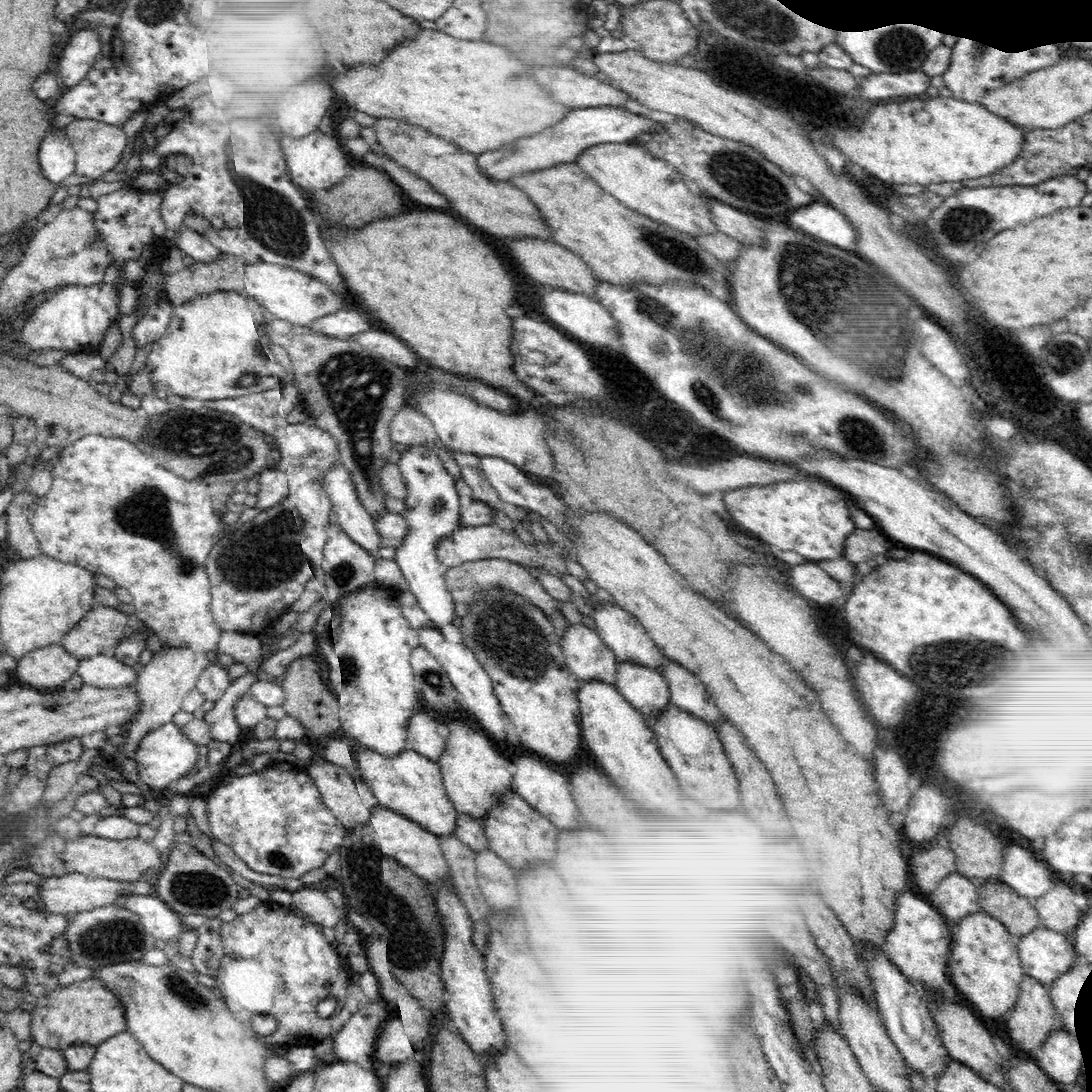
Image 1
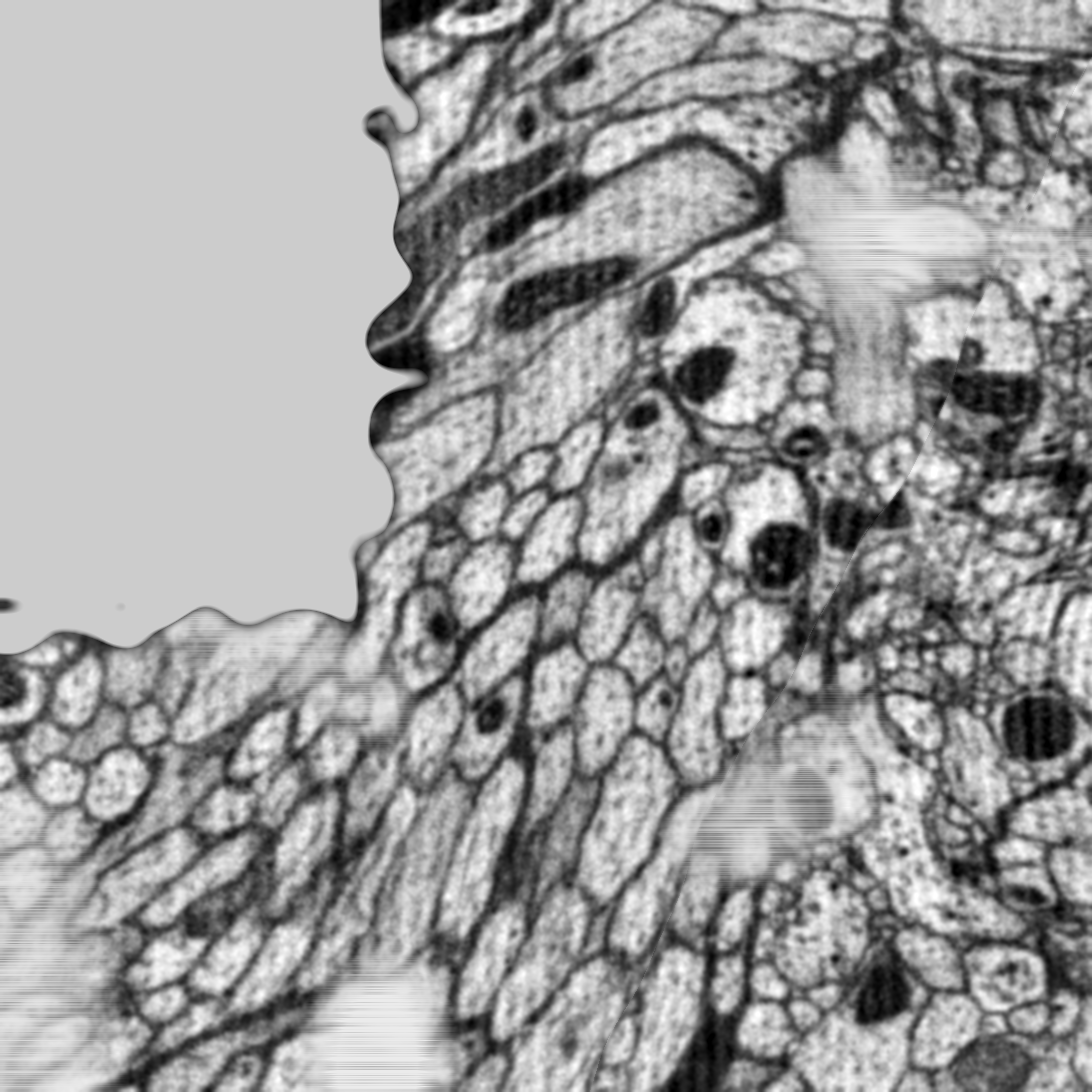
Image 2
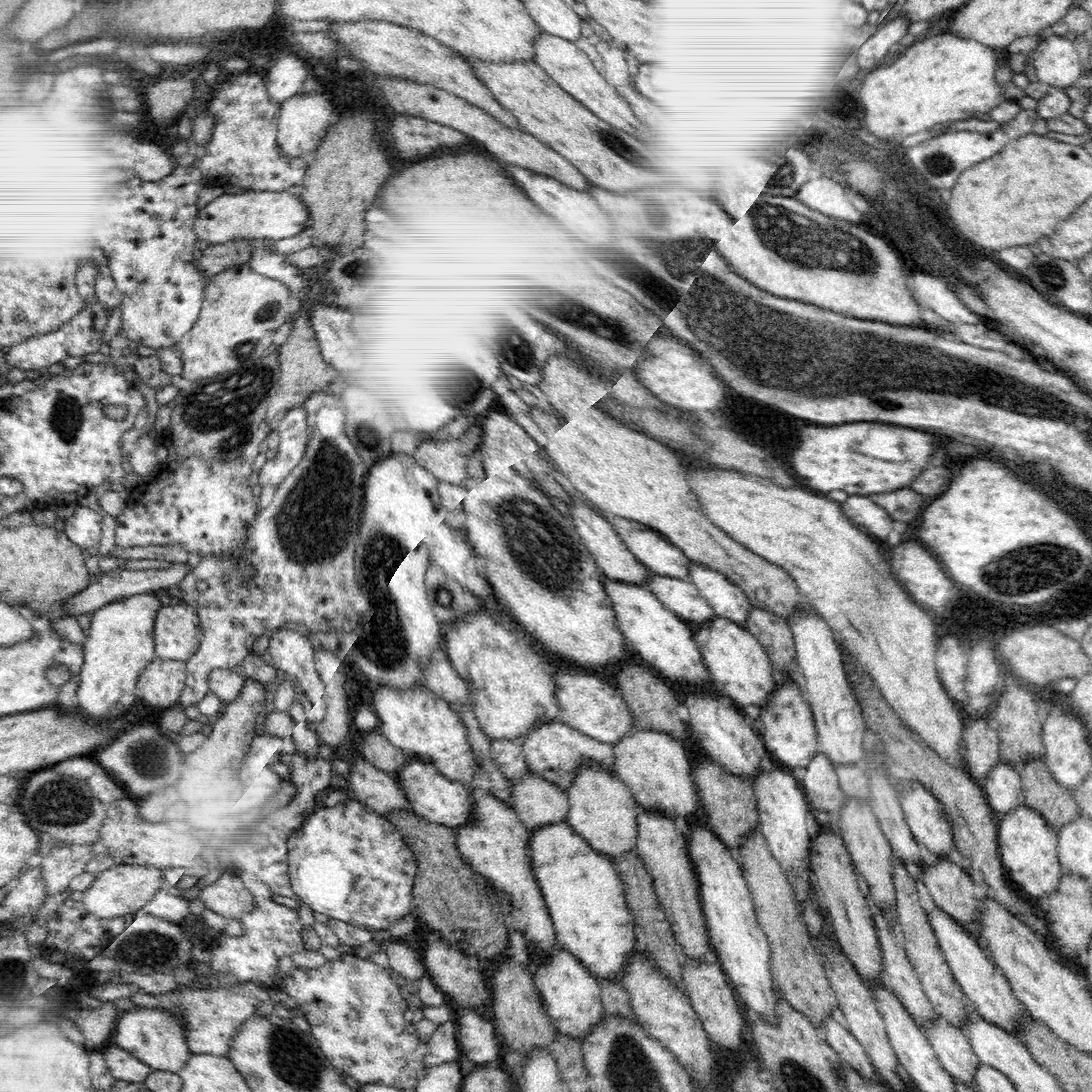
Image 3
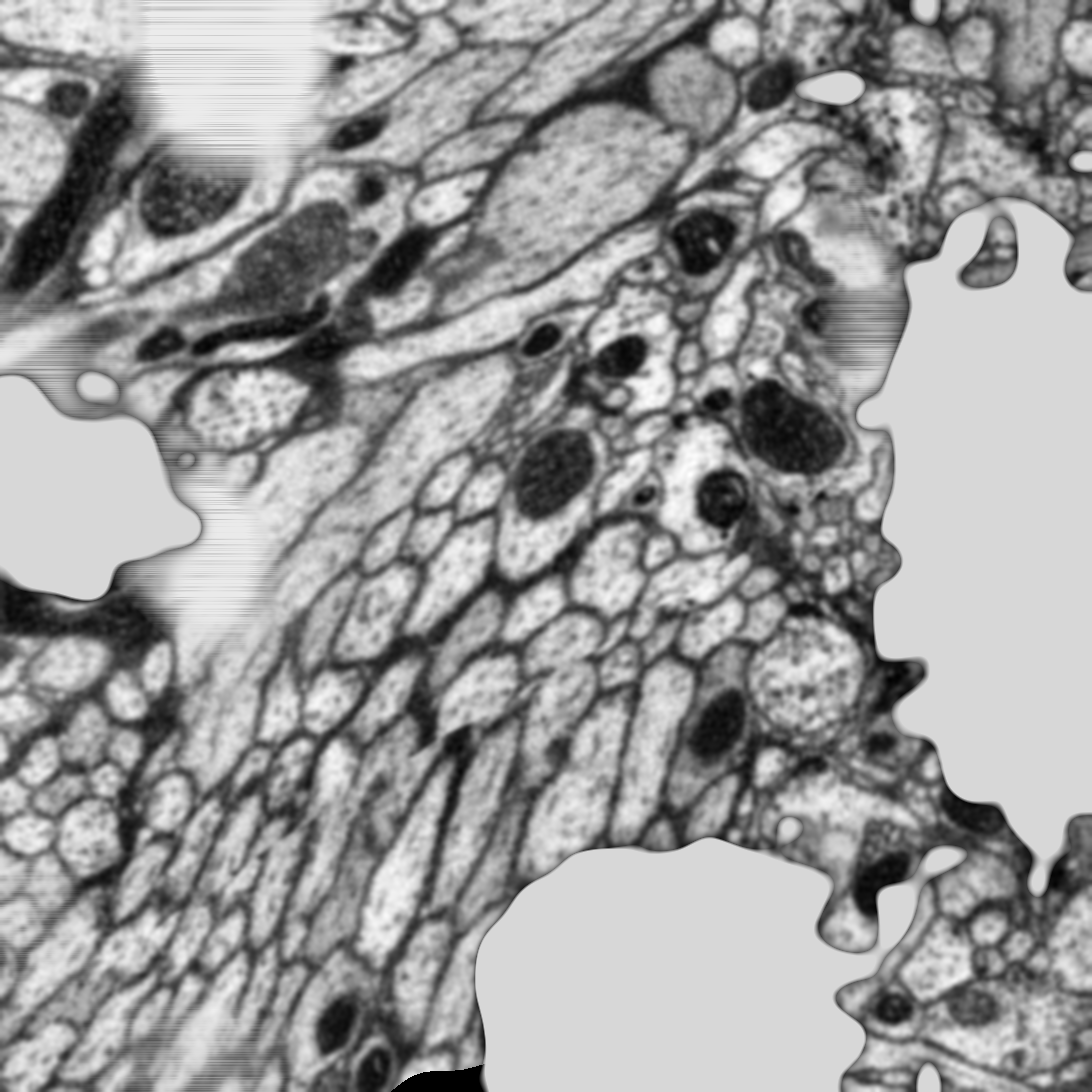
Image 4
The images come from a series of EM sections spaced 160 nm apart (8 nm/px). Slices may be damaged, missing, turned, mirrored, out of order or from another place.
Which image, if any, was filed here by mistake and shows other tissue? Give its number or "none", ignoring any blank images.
none

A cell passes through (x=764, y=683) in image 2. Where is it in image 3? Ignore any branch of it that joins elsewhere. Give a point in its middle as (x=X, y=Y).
(x=429, y=795)

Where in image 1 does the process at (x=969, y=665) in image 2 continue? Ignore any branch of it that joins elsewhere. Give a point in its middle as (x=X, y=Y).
(x=106, y=672)

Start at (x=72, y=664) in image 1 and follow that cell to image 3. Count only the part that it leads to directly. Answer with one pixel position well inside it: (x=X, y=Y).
(x=160, y=685)

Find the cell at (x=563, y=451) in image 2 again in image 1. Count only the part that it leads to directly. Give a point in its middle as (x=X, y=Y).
(x=588, y=660)

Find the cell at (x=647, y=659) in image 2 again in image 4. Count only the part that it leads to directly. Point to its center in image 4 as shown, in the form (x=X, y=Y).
(x=570, y=644)

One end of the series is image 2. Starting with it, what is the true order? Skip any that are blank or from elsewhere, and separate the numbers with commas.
2, 3, 4, 1

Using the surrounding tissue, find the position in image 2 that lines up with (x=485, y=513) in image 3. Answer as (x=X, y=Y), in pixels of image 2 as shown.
(x=653, y=467)

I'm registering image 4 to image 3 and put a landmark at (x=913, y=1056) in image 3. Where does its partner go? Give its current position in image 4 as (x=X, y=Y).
(x=243, y=962)

